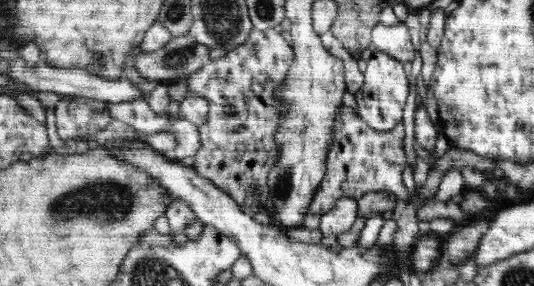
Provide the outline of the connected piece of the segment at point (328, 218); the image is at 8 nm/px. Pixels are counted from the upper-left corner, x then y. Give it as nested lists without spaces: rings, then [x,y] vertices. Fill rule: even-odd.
[[[343,198],[336,200],[334,208],[325,212],[320,217],[319,229],[322,236],[330,234],[344,234],[348,232],[358,217],[358,201],[356,199]]]

